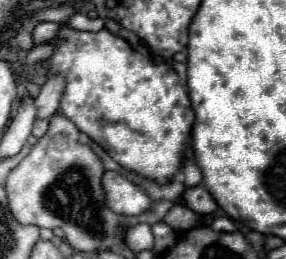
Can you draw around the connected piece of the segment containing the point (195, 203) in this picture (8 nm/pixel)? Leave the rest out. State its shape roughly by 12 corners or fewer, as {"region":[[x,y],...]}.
{"region":[[202,184],[188,188],[184,202],[202,216],[214,214],[218,204]]}

